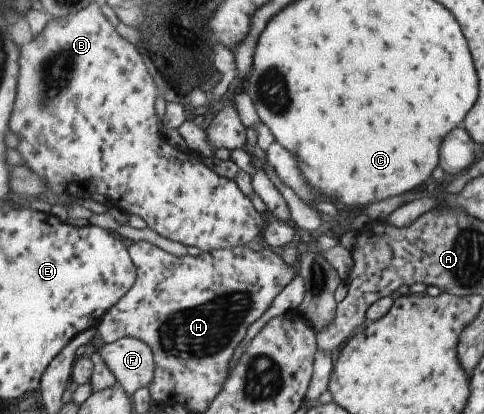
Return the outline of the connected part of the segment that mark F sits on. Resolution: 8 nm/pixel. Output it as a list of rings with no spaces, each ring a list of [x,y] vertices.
[[[127,336],[107,344],[101,337],[90,352],[101,350],[119,384],[133,397],[139,389],[151,388],[156,381],[156,353],[144,340]]]

